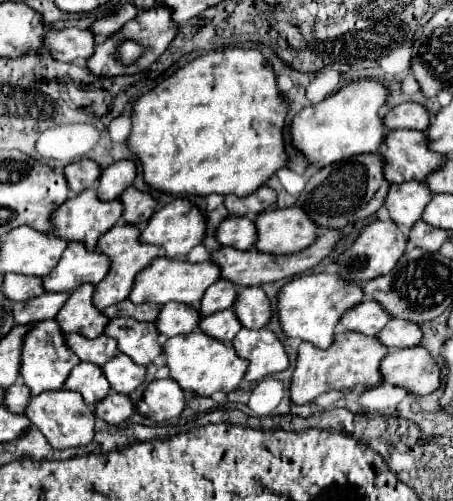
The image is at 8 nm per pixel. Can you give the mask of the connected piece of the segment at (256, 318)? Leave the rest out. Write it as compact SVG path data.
M246 287L246 289L242 289L238 293L232 309L234 309L238 321L246 329L262 329L272 317L270 301L268 301L266 293L262 291L262 287Z

